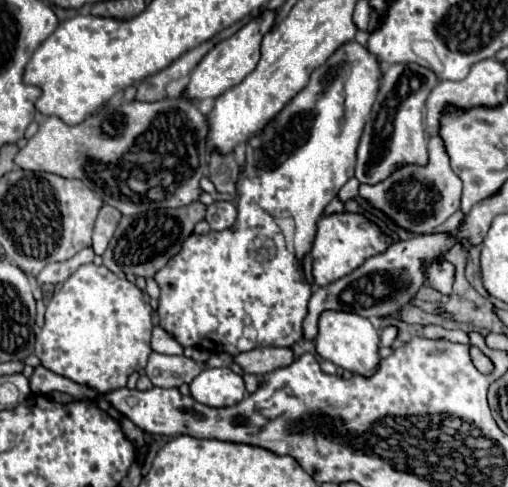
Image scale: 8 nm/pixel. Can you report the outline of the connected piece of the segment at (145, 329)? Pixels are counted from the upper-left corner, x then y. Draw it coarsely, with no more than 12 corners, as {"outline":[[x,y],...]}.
{"outline":[[85,264],[47,304],[35,354],[117,390],[151,354],[151,306]]}

